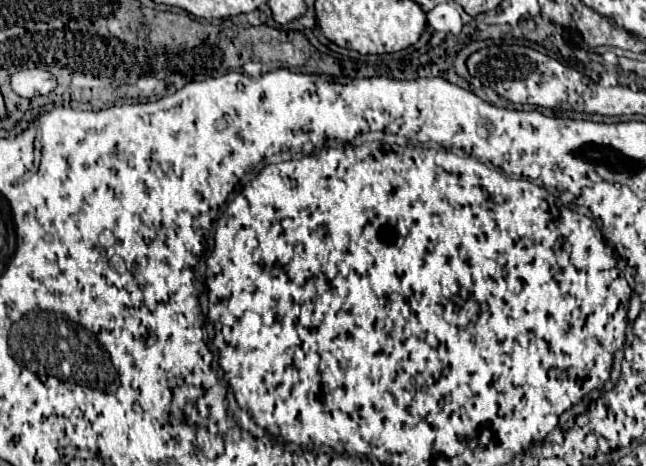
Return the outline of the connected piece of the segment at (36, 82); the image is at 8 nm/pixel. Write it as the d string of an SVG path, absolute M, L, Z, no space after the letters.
M22 69L12 75L12 89L20 97L48 95L56 89L56 77L44 69Z

